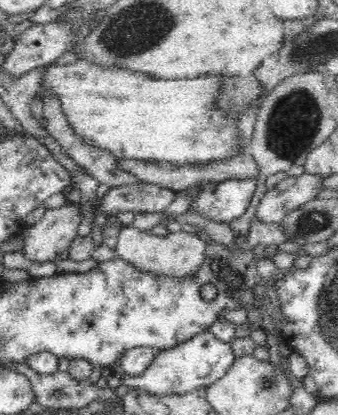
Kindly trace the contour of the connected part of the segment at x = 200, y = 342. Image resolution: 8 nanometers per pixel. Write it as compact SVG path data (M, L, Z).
M208 330L170 350L162 350L141 375L128 376L123 373L120 376L120 383L129 388L143 389L155 396L184 396L202 388L207 390L208 386L222 380L226 372L234 366L236 358L232 344L218 340Z

